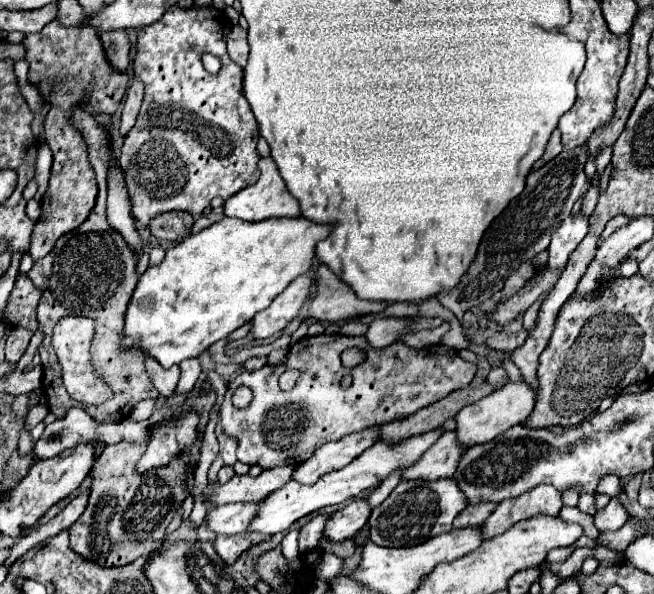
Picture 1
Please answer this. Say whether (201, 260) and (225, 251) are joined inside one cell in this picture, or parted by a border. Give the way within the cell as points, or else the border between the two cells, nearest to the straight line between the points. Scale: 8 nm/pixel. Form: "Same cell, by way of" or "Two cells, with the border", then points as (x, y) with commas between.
Same cell, by way of (213, 254)

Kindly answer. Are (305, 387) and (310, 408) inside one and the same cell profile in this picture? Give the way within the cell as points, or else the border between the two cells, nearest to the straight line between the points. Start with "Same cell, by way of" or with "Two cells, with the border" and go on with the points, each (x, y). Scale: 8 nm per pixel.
Same cell, by way of (303, 398)

